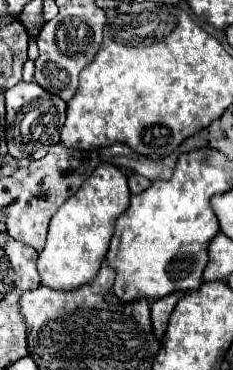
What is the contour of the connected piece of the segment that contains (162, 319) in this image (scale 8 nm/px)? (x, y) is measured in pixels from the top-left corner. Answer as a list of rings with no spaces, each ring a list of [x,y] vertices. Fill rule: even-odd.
[[[172,293],[172,295],[166,295],[162,299],[156,299],[154,303],[150,303],[150,313],[152,313],[152,329],[156,333],[156,339],[162,339],[164,331],[166,331],[166,325],[168,325],[168,317],[174,309],[174,305],[178,303],[178,299],[182,297],[182,293]]]

